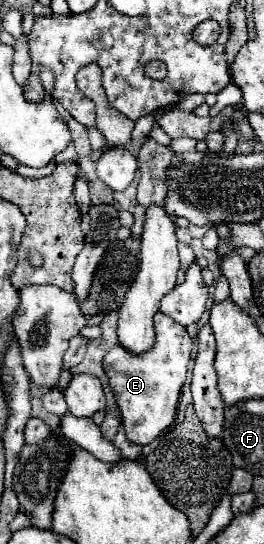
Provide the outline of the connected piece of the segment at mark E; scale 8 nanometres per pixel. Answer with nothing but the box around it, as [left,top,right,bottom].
[104,312,192,444]

